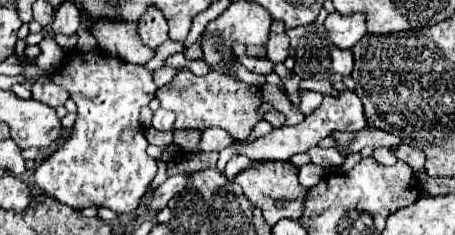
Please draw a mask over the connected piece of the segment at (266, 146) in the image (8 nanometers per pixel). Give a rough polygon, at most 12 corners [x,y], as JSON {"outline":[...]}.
{"outline":[[353,91],[325,95],[303,123],[239,147],[251,159],[287,161],[331,131],[367,127]]}

